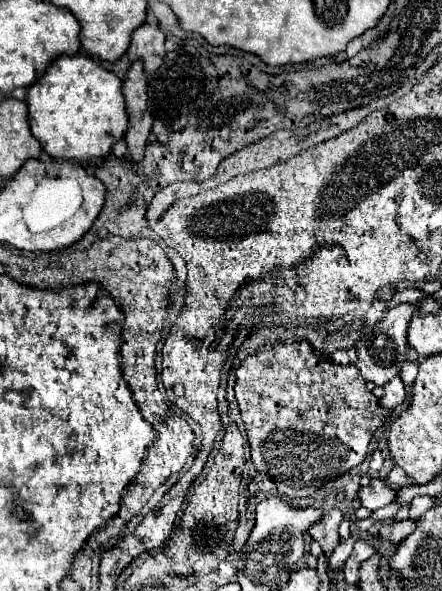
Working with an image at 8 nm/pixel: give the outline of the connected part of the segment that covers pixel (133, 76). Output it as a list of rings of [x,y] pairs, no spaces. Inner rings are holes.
[[[136,59],[122,83],[122,93],[126,99],[126,113],[128,113],[128,129],[124,135],[126,147],[130,151],[132,161],[142,161],[144,147],[150,137],[152,129],[152,115],[148,113],[148,97],[146,97],[146,75],[142,61]]]

